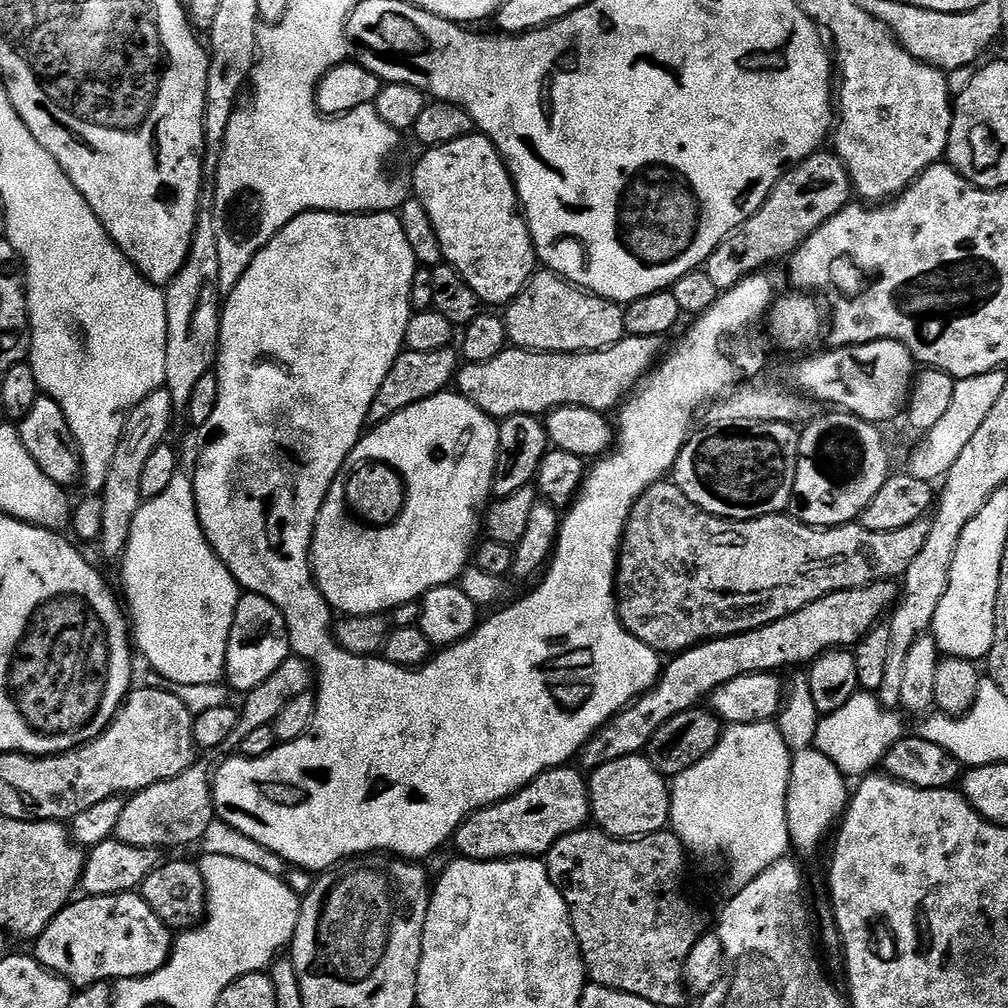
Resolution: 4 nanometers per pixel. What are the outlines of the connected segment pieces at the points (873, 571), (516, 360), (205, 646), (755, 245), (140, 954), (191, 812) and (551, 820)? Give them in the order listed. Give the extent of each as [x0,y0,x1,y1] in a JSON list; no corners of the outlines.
[[616,482,930,654],[454,335,665,418],[120,478,242,685],[706,151,853,290],[34,892,174,989],[115,762,216,850],[454,766,592,860]]

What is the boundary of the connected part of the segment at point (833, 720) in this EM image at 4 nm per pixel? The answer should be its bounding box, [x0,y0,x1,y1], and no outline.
[814,690,905,778]

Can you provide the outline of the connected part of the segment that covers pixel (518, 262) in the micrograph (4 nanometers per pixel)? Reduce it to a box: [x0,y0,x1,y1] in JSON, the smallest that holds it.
[411,134,538,306]

